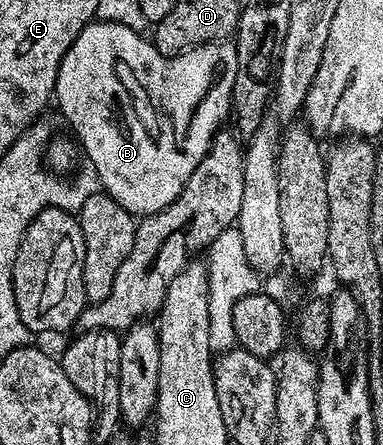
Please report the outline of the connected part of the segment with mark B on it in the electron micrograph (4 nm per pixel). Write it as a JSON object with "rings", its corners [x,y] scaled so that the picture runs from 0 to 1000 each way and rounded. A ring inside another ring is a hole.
{"rings":[[[243,45],[209,72],[201,90],[191,90],[191,99],[175,110],[175,124],[159,135],[138,220],[146,231],[154,227],[154,247],[164,254],[167,270],[185,281],[188,297],[183,294],[183,299],[201,312],[214,344],[217,337],[227,344],[227,355],[238,362],[230,364],[235,380],[245,382],[248,393],[258,398],[261,420],[285,443],[305,449],[305,458],[316,458],[316,467],[326,467],[339,481],[381,485],[420,476],[441,458],[452,458],[452,449],[462,449],[473,422],[483,422],[493,396],[504,396],[514,369],[525,369],[525,360],[546,342],[561,299],[590,276],[582,274],[590,265],[595,272],[598,258],[606,254],[603,200],[608,198],[608,180],[619,180],[619,117],[611,92],[548,94],[533,103],[488,112],[478,121],[465,121],[460,130],[436,130],[407,108],[402,92],[384,88],[381,94],[366,70],[321,58],[313,49]]]}

